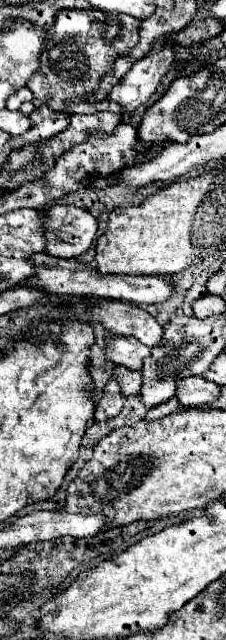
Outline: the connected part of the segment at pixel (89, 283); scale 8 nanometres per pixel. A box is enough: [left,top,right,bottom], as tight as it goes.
[22,255,176,305]

